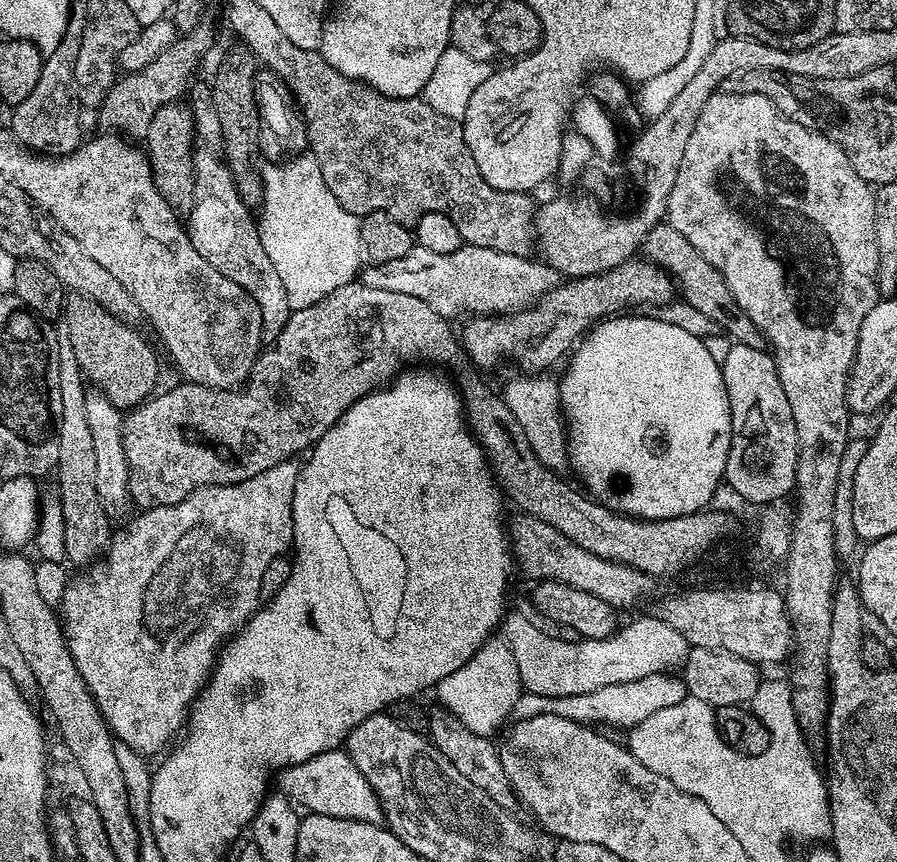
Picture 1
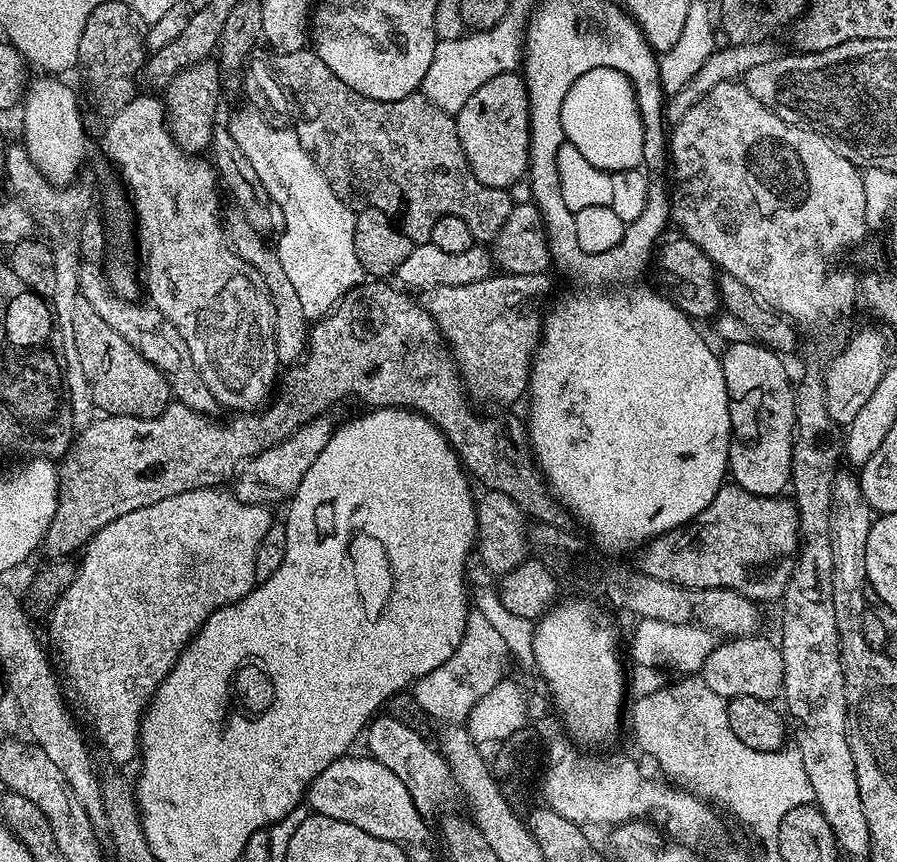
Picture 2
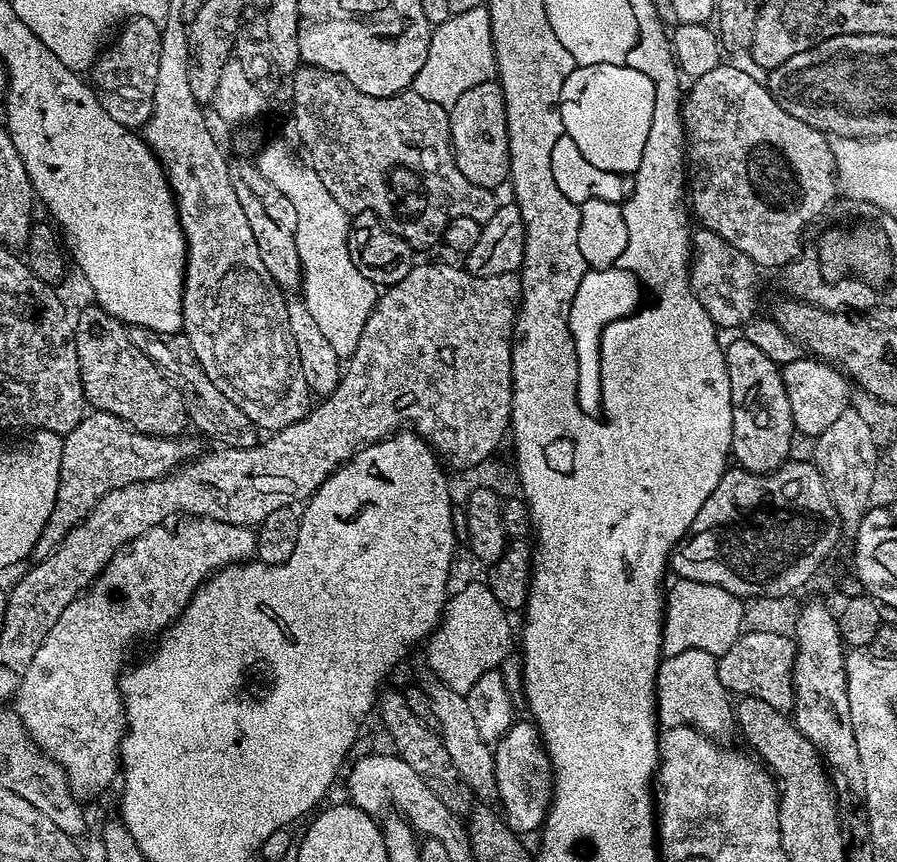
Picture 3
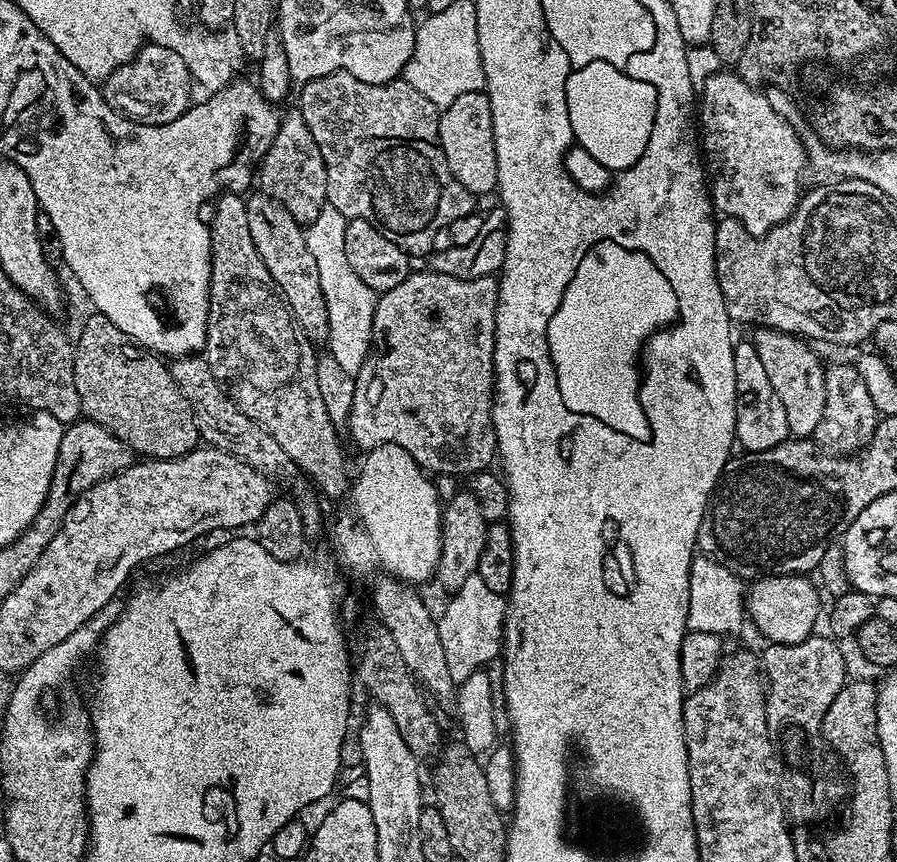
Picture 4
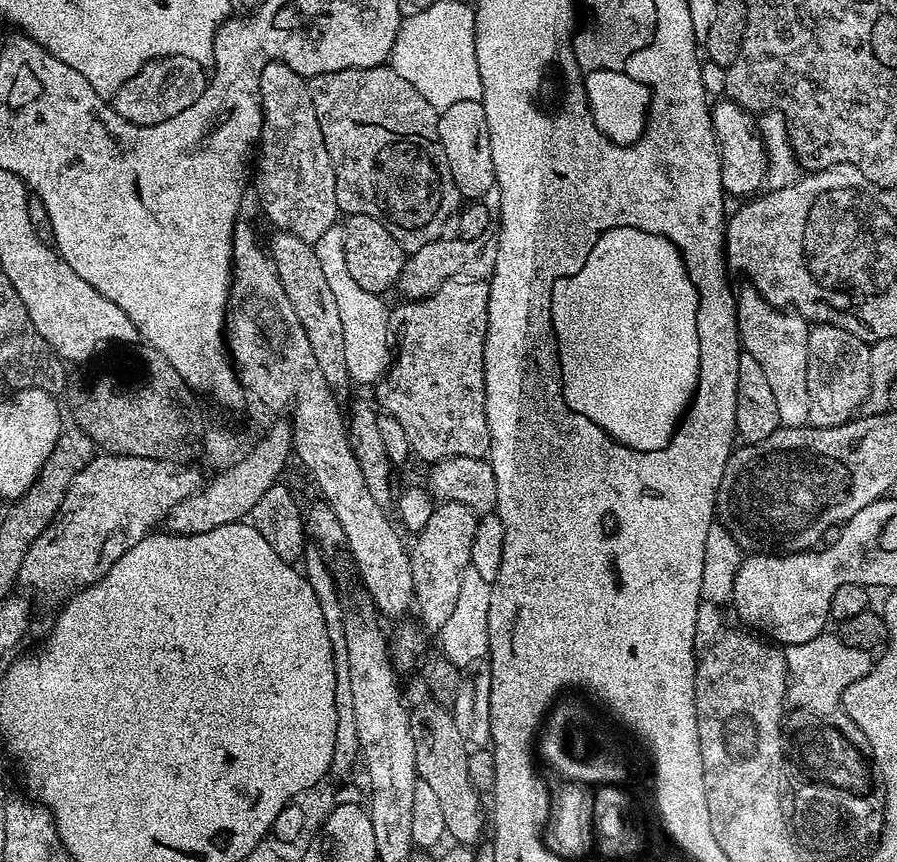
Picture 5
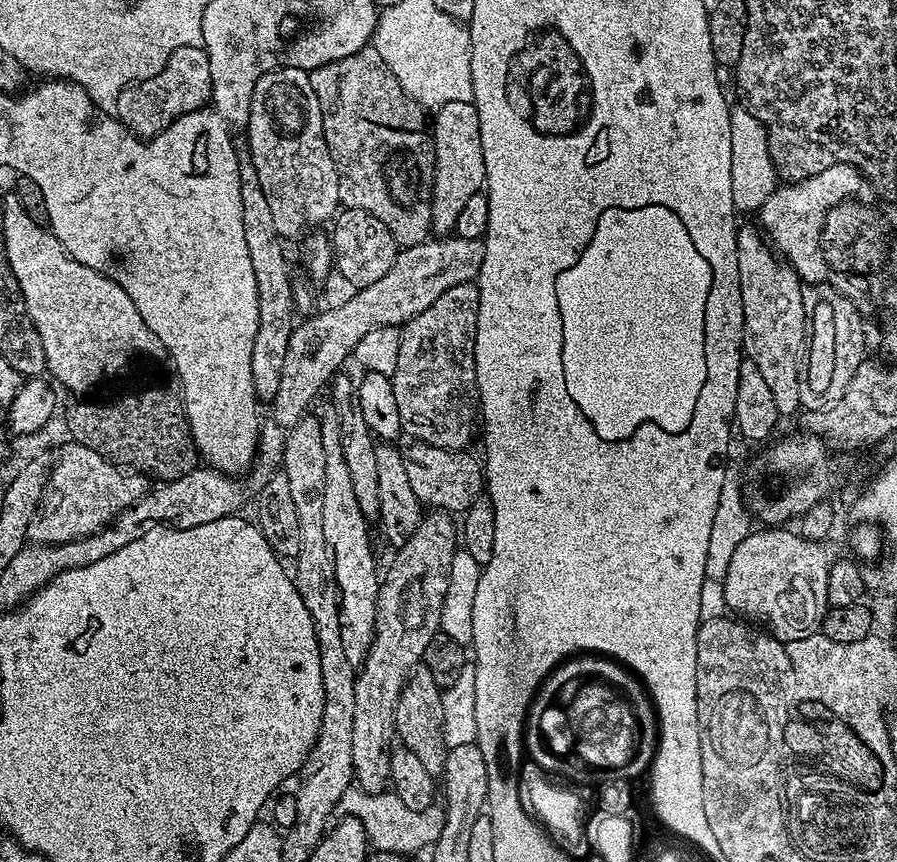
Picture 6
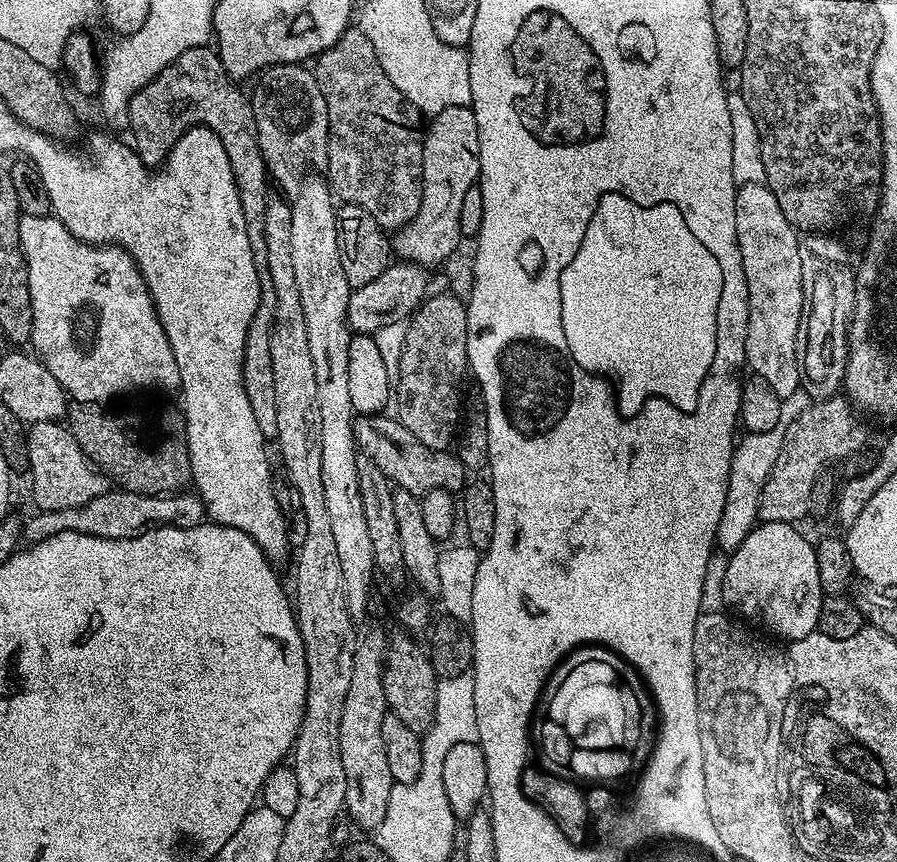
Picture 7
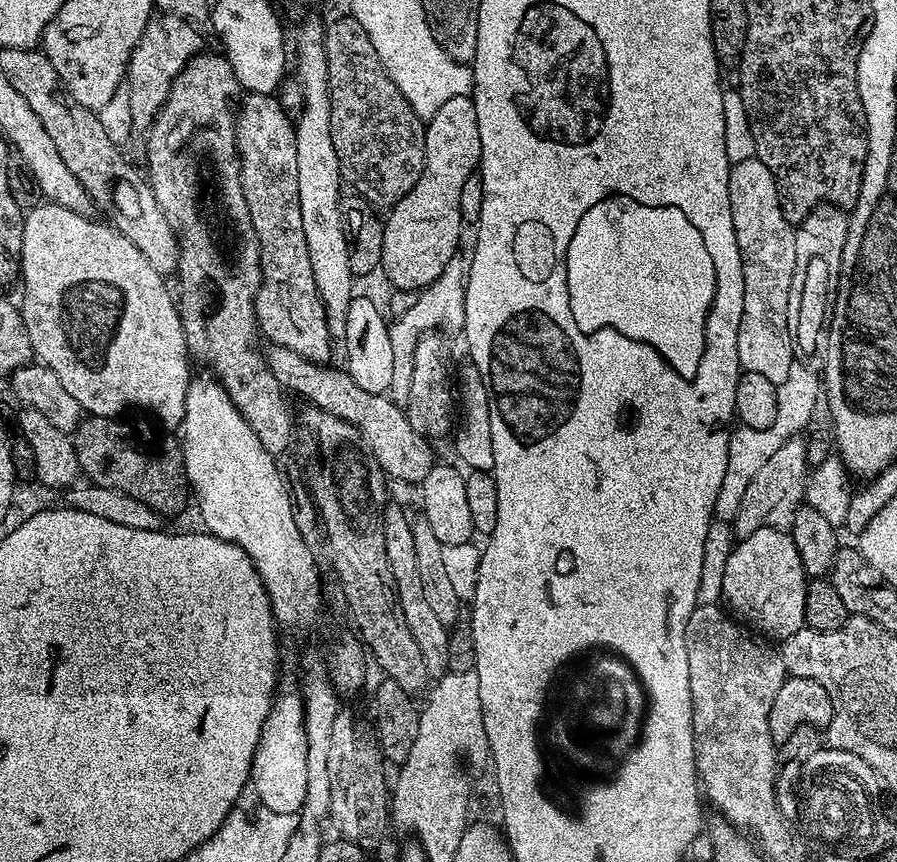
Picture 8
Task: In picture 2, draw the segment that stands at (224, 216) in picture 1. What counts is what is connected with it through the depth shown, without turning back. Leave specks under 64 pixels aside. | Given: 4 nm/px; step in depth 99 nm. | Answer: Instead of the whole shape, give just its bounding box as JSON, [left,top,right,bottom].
[226,210,310,366]

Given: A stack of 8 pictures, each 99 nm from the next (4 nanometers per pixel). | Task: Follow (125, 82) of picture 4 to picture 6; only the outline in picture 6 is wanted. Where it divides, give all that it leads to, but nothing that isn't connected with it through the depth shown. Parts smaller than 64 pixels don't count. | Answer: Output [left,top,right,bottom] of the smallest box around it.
[115,46,212,138]

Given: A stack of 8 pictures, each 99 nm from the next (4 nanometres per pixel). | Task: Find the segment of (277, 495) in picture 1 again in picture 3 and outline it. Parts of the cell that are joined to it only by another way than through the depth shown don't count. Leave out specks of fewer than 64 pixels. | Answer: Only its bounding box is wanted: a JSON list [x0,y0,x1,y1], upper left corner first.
[14,516,256,798]

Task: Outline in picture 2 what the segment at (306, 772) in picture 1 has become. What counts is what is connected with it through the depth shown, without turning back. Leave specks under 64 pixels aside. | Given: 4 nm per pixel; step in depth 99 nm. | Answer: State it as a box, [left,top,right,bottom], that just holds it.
[306,754,428,842]

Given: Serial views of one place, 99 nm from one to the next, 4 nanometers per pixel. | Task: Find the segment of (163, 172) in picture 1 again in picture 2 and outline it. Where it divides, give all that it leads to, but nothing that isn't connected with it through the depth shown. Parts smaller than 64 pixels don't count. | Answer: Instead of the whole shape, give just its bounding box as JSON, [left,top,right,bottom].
[164,58,222,154]

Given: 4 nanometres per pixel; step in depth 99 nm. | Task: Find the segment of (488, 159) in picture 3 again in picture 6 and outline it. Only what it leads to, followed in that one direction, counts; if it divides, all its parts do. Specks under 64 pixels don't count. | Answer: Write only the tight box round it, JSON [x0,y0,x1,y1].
[430,102,486,234]

